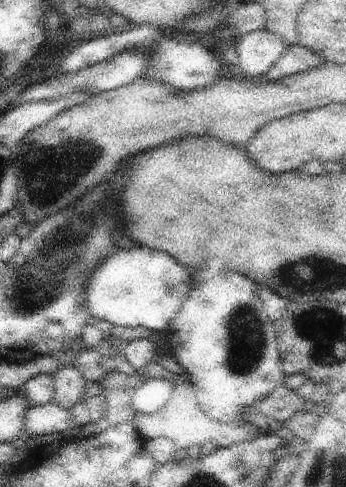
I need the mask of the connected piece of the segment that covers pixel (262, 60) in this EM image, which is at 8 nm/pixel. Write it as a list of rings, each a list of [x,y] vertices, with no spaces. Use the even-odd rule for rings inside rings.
[[[261,29],[247,33],[242,39],[235,44],[237,58],[239,58],[238,66],[243,70],[243,74],[248,78],[255,78],[256,76],[264,76],[275,66],[276,62],[281,60],[281,56],[289,50],[289,46],[283,42],[280,34],[272,32],[267,29]]]

